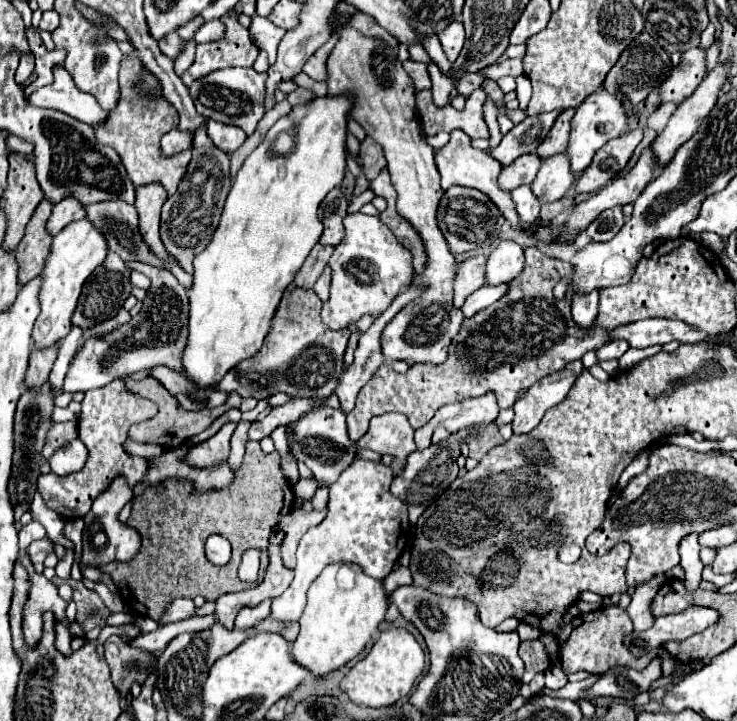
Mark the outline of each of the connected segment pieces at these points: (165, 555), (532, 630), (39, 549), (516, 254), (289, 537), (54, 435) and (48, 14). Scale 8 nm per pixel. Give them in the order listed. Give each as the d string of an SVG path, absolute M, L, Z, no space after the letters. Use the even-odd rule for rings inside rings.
M248 441L244 463L236 471L236 483L228 489L192 495L188 487L178 487L170 497L170 481L164 481L158 489L148 489L142 497L134 497L128 525L140 531L142 547L132 561L102 567L102 571L110 573L130 609L158 623L178 597L194 599L202 595L204 599L218 599L224 593L252 587L236 575L240 557L250 547L268 547L270 531L278 525L284 493L290 487L280 469L279 453L275 450L265 457L264 464L256 464L256 443ZM212 533L220 533L232 543L232 559L222 567L212 565L204 555L206 537Z
M520 622L520 625L518 626L517 632L521 641L535 640L538 639L542 634L539 629L536 629L535 627L522 622Z
M46 537L46 539L36 541L34 545L30 545L30 547L26 549L26 553L28 553L30 557L36 557L36 559L32 559L32 561L34 561L34 567L36 567L36 571L42 571L42 569L44 569L42 563L44 563L46 555L48 555L48 553L54 553L54 543Z
M500 241L488 257L488 285L502 285L516 279L524 271L524 249L514 241Z
M292 511L290 515L282 517L280 529L286 533L282 541L282 559L284 565L294 569L294 555L296 555L296 543L300 541L302 533L308 531L310 527L318 525L324 519L326 511L312 511L312 513L302 513L302 511Z
M76 421L54 423L52 429L48 431L48 439L46 439L46 445L44 445L44 457L50 459L56 449L60 449L62 445L70 443L76 437L78 437L78 423Z
M49 10L42 13L42 19L40 21L40 29L46 29L46 31L54 31L60 24L60 16L55 10Z

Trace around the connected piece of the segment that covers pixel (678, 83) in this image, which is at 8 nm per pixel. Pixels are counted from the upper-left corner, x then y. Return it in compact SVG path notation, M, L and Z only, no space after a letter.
M688 49L682 55L678 67L674 67L672 75L664 81L660 91L660 101L662 103L684 101L692 91L696 91L696 87L700 85L700 81L704 81L706 75L708 75L706 49L696 49L696 51Z

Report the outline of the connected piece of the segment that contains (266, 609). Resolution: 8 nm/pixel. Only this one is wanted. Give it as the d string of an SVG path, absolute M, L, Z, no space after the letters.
M262 601L260 605L256 607L244 607L238 617L236 617L236 627L238 629L252 629L256 627L262 619L266 619L270 615L270 605L272 601Z

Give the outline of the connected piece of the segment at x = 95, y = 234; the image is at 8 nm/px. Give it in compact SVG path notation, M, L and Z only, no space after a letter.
M80 219L74 221L72 225L66 225L66 229L54 237L46 267L42 271L44 281L38 295L42 311L34 325L34 335L32 335L34 347L50 347L68 335L72 327L70 319L76 309L82 285L90 277L90 273L104 263L106 255L108 255L108 241L102 229L92 225L88 219Z

